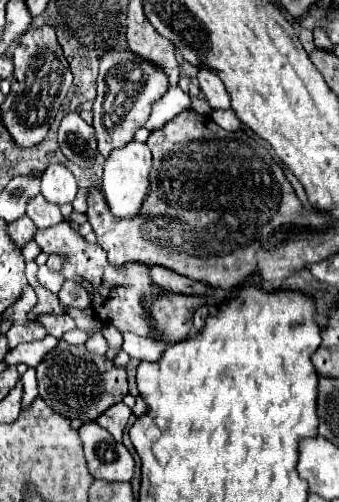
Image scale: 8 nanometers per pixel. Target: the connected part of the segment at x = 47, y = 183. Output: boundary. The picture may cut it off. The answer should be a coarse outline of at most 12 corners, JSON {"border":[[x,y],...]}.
{"border":[[52,163],[42,173],[42,195],[70,203],[78,187],[68,167]]}

